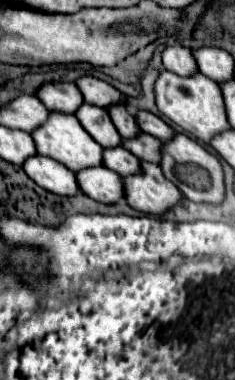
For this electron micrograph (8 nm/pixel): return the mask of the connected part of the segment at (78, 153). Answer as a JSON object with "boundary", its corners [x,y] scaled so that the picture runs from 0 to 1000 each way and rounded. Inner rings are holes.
{"boundary":[[[213,292],[204,313],[170,334],[153,334],[128,355],[136,355],[136,366],[153,376],[153,397],[170,408],[255,424],[298,450],[434,434],[434,387],[409,371],[391,371],[391,361],[374,361],[374,350],[357,350],[357,334],[340,329],[340,318],[298,297]]]}

